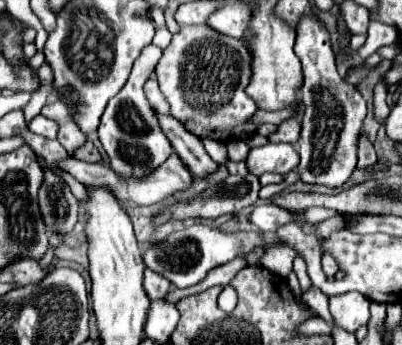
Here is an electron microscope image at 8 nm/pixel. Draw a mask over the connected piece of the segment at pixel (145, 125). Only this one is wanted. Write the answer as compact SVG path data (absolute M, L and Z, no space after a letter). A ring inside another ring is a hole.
M155 44L145 46L133 64L127 84L115 98L111 98L107 110L101 116L101 124L97 130L99 140L109 156L111 168L123 178L143 178L153 170L157 170L173 154L173 146L167 142L163 130L159 130L159 124L155 122L155 112L143 94L143 84L155 70L159 58L161 58L159 46Z

